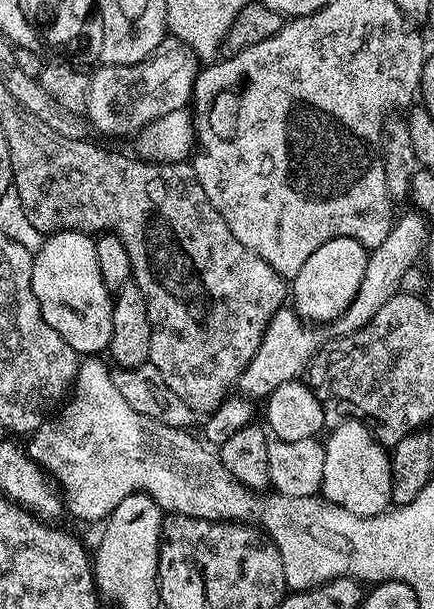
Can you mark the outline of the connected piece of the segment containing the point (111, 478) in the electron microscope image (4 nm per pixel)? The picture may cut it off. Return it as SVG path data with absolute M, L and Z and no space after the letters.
M86 357L79 362L78 375L74 379L68 402L29 436L30 455L60 488L67 512L71 511L86 523L94 523L97 519L105 521L110 518L116 505L124 501L124 497L143 491L145 495L151 495L166 513L257 524L270 542L276 545L284 561L286 586L291 592L307 591L310 587L319 587L333 579L365 581L370 576L372 555L368 555L368 549L376 540L376 521L373 517L353 515L321 497L255 494L234 480L221 458L201 438L193 439L189 430L169 427L136 413L136 409L124 401L120 389L116 389L111 368L106 368L100 360L98 357Z

